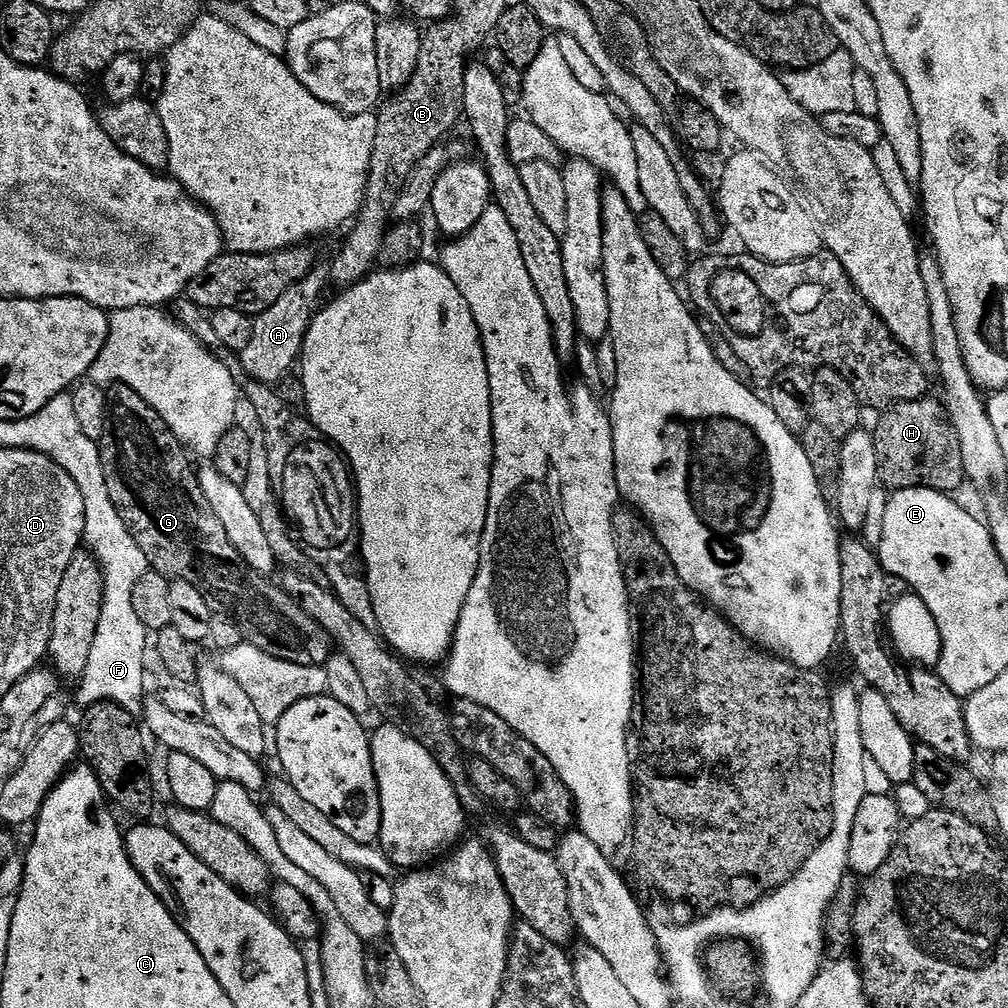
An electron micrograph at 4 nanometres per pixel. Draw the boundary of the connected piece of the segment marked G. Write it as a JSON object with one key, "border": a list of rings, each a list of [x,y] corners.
{"border":[[[113,382],[107,385],[106,395],[108,397],[108,421],[106,422],[106,430],[102,434],[102,438],[98,441],[100,445],[100,457],[102,458],[102,470],[106,474],[106,490],[110,490],[110,502],[114,502],[118,514],[122,518],[122,522],[126,522],[126,526],[130,530],[134,542],[138,542],[142,554],[146,554],[149,569],[166,576],[170,581],[185,580],[186,582],[190,582],[190,586],[198,589],[207,598],[213,609],[219,610],[223,615],[229,616],[240,627],[241,637],[247,643],[258,646],[258,650],[262,650],[274,658],[282,658],[286,662],[298,662],[302,666],[324,665],[330,655],[330,649],[328,649],[328,644],[330,645],[328,631],[321,624],[317,624],[314,618],[310,618],[310,614],[306,614],[301,610],[285,594],[283,587],[279,583],[271,584],[273,581],[269,577],[261,576],[259,572],[255,572],[244,561],[242,554],[238,554],[238,550],[234,550],[230,538],[226,538],[226,529],[222,526],[222,522],[218,522],[218,514],[214,514],[214,510],[210,510],[210,502],[206,502],[206,494],[202,494],[200,478],[197,469],[195,467],[192,469],[191,462],[193,463],[193,461],[190,459],[189,453],[186,451],[184,445],[180,443],[180,439],[172,433],[170,426],[166,426],[166,422],[160,417],[158,410],[154,410],[154,406],[150,406],[150,402],[146,402],[146,398],[142,398],[142,394],[138,394],[133,388],[125,384]]]}

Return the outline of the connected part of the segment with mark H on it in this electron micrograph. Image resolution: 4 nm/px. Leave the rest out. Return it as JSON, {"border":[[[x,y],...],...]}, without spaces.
{"border":[[[939,399],[904,400],[883,413],[884,416],[874,427],[877,448],[877,470],[879,483],[888,490],[897,488],[932,488],[935,492],[955,493],[955,488],[966,484],[966,473],[962,462],[962,446],[958,434],[948,417],[948,409]]]}

